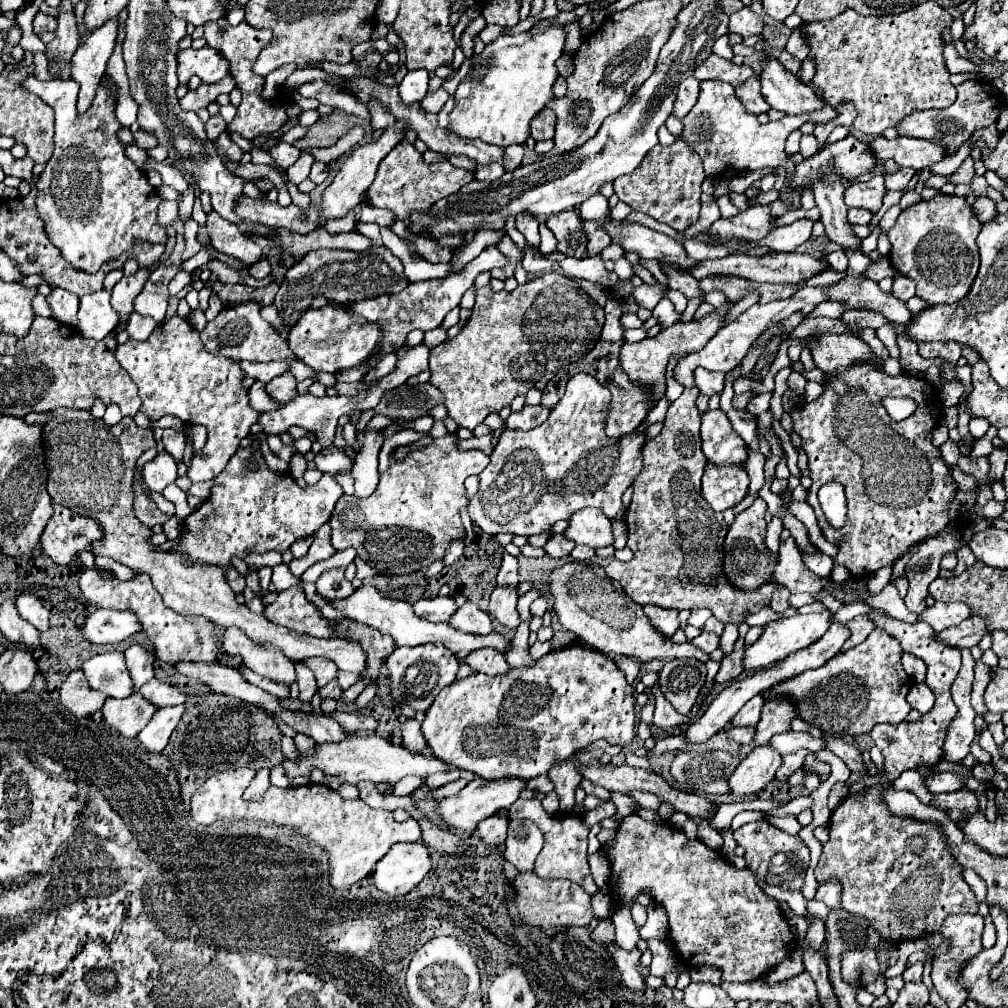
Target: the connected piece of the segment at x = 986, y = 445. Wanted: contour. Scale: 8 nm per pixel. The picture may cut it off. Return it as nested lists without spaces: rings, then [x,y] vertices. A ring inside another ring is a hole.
[[[990,426],[986,434],[975,442],[969,458],[975,459],[978,457],[988,456],[994,449],[992,440],[995,435],[997,435],[997,430],[998,429],[994,426]]]

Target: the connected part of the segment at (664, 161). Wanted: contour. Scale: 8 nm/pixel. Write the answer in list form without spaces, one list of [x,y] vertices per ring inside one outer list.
[[[678,138],[669,146],[656,145],[632,175],[622,175],[614,181],[614,191],[634,211],[642,211],[676,231],[684,231],[700,215],[700,185],[704,177],[700,157]]]

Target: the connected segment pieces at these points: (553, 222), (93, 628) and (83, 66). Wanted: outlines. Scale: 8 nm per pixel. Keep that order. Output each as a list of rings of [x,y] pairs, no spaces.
[[[574,209],[556,213],[556,215],[548,215],[544,219],[544,223],[558,239],[558,251],[572,255],[576,259],[582,259],[582,255],[586,251],[588,237],[584,235],[582,219],[578,217],[578,213]]]
[[[110,609],[92,611],[82,627],[84,639],[96,645],[120,643],[138,631],[140,631],[140,625],[134,613],[110,611]]]
[[[118,19],[106,21],[102,27],[92,31],[84,45],[78,47],[78,51],[72,57],[72,81],[80,83],[78,93],[78,115],[84,115],[88,107],[92,105],[92,99],[96,97],[96,91],[100,87],[100,79],[106,71],[106,61],[110,59],[116,43],[116,31]]]

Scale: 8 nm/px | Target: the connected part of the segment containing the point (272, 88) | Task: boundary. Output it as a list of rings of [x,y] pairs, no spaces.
[[[294,63],[282,65],[274,70],[265,78],[265,85],[262,90],[261,96],[264,99],[271,99],[277,95],[279,87],[285,83],[285,80],[297,69]]]

